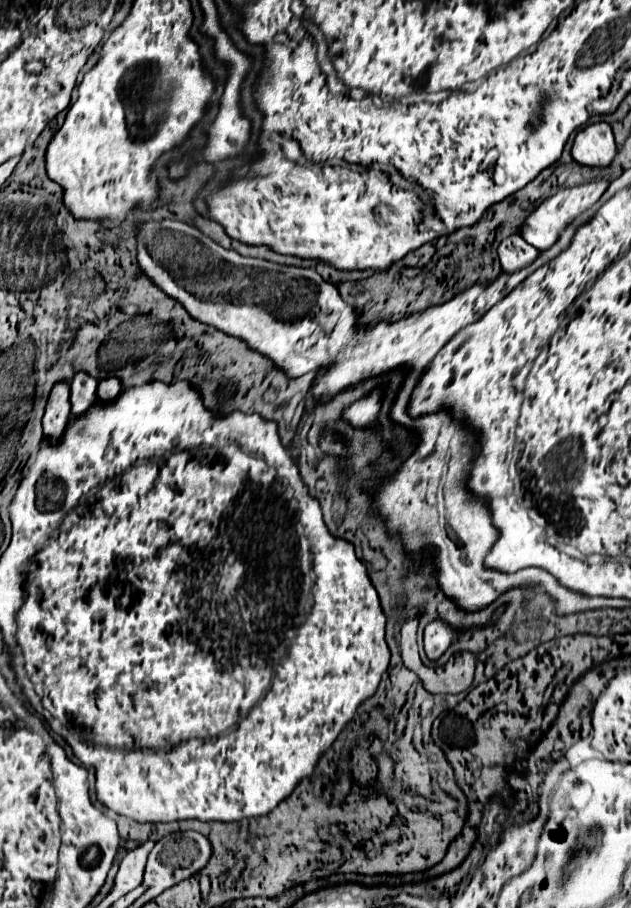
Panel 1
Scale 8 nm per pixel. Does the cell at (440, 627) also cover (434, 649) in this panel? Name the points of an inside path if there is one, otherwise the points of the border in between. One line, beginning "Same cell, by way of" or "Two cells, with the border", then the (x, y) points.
Same cell, by way of (438, 637)

